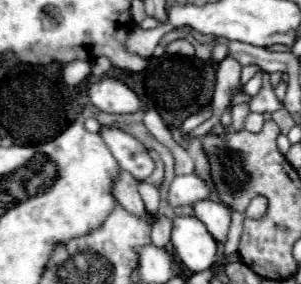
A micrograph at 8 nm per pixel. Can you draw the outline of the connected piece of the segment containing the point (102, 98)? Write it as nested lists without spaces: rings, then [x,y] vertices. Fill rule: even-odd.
[[[103,77],[89,85],[89,99],[103,113],[135,113],[141,109],[139,97],[121,81]]]

